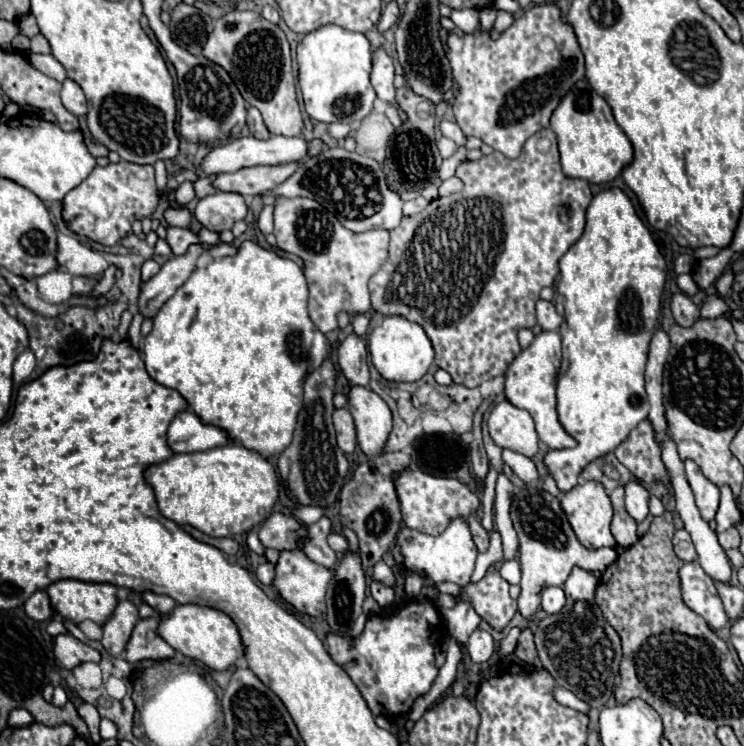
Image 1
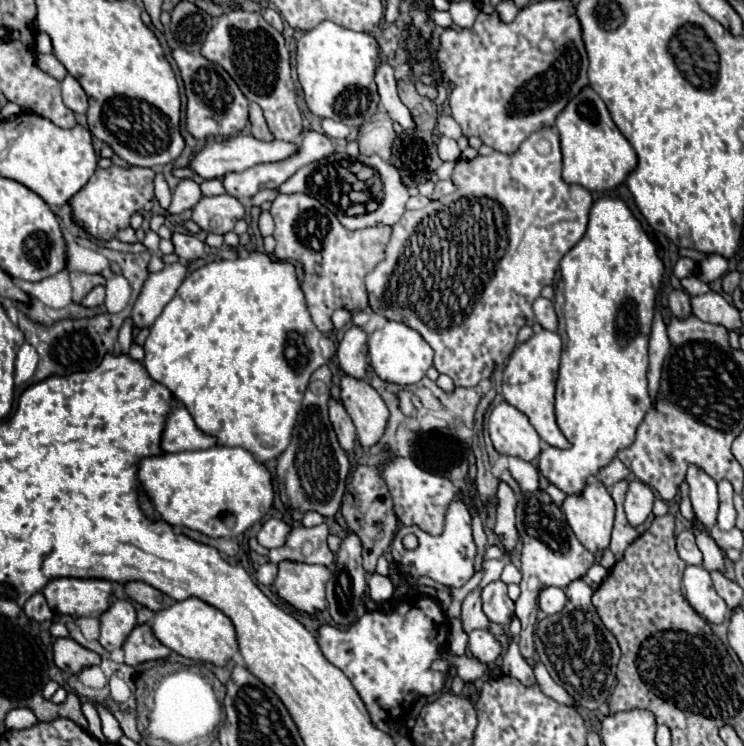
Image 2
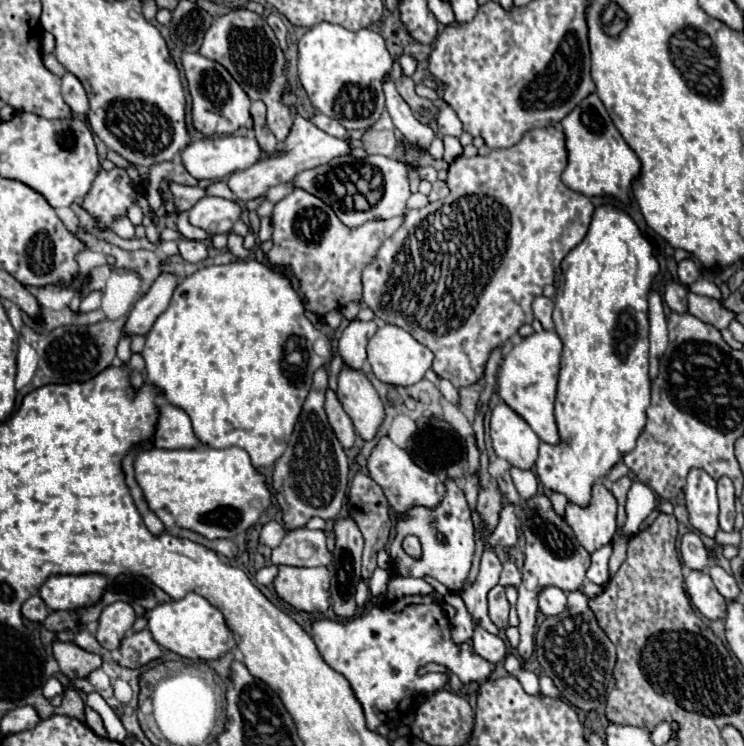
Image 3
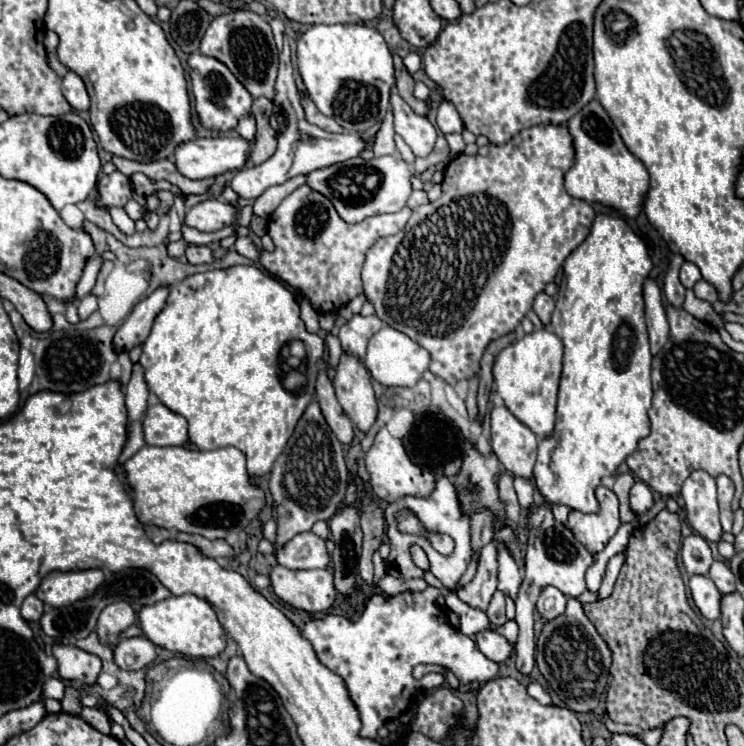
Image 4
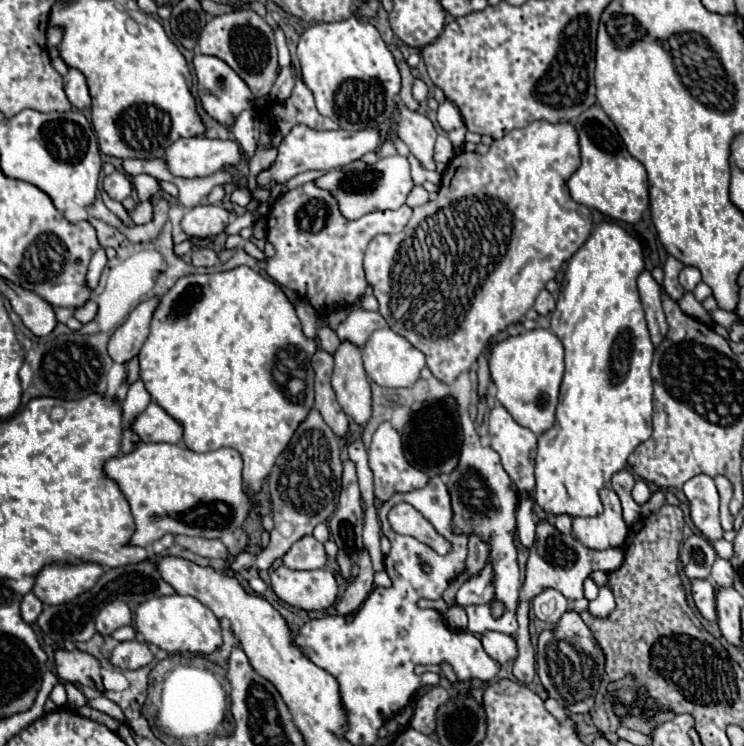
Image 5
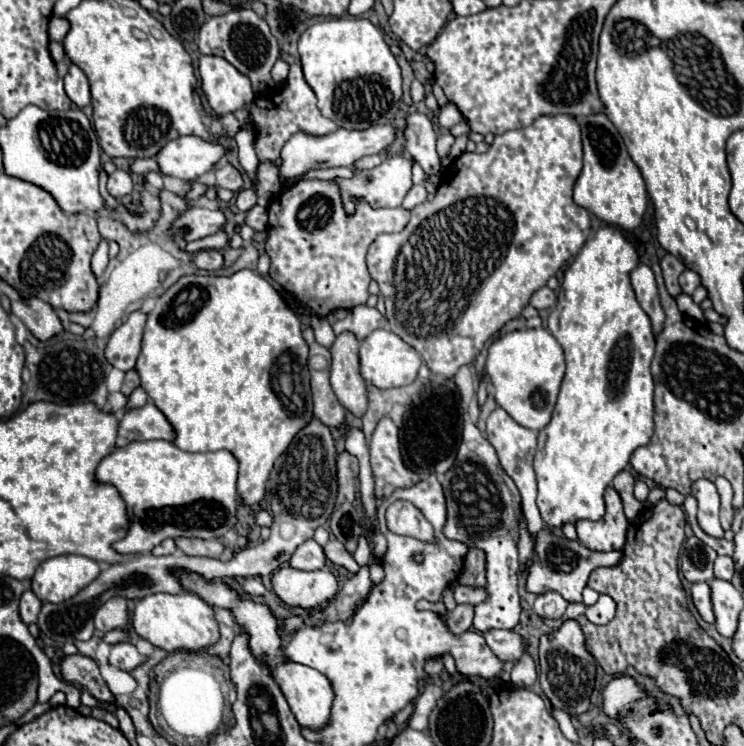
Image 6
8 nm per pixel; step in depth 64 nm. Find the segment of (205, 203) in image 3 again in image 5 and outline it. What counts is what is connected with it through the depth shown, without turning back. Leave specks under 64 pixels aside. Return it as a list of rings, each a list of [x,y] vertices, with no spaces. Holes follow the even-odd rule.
[[[194,206],[180,222],[186,236],[212,238],[228,226],[228,212],[222,206]]]

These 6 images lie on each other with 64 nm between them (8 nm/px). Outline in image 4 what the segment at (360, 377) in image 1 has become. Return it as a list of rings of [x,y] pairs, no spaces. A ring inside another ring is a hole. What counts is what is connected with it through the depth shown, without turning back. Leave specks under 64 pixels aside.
[[[356,314],[352,316],[342,328],[340,328],[340,342],[342,342],[342,350],[348,352],[348,354],[354,354],[358,356],[360,360],[364,358],[364,352],[366,352],[366,344],[368,340],[372,338],[374,332],[378,332],[380,328],[384,326],[384,322],[372,314],[372,316],[362,316],[362,314]]]

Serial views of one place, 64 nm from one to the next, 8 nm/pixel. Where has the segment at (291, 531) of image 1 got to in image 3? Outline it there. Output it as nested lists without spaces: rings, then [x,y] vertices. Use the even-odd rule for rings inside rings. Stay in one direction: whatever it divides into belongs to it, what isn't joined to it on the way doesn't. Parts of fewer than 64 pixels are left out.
[[[270,520],[268,524],[264,524],[262,528],[262,534],[260,534],[260,540],[270,546],[270,548],[276,548],[284,538],[284,528],[282,524],[278,524],[276,520]]]

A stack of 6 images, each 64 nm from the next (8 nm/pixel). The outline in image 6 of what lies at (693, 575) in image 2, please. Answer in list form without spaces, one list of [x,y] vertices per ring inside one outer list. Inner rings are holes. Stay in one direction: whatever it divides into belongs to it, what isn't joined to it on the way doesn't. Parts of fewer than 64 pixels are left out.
[[[698,582],[692,586],[690,594],[692,594],[692,602],[694,602],[696,610],[700,612],[700,616],[712,624],[714,612],[712,612],[712,602],[710,602],[710,586],[706,582]]]

